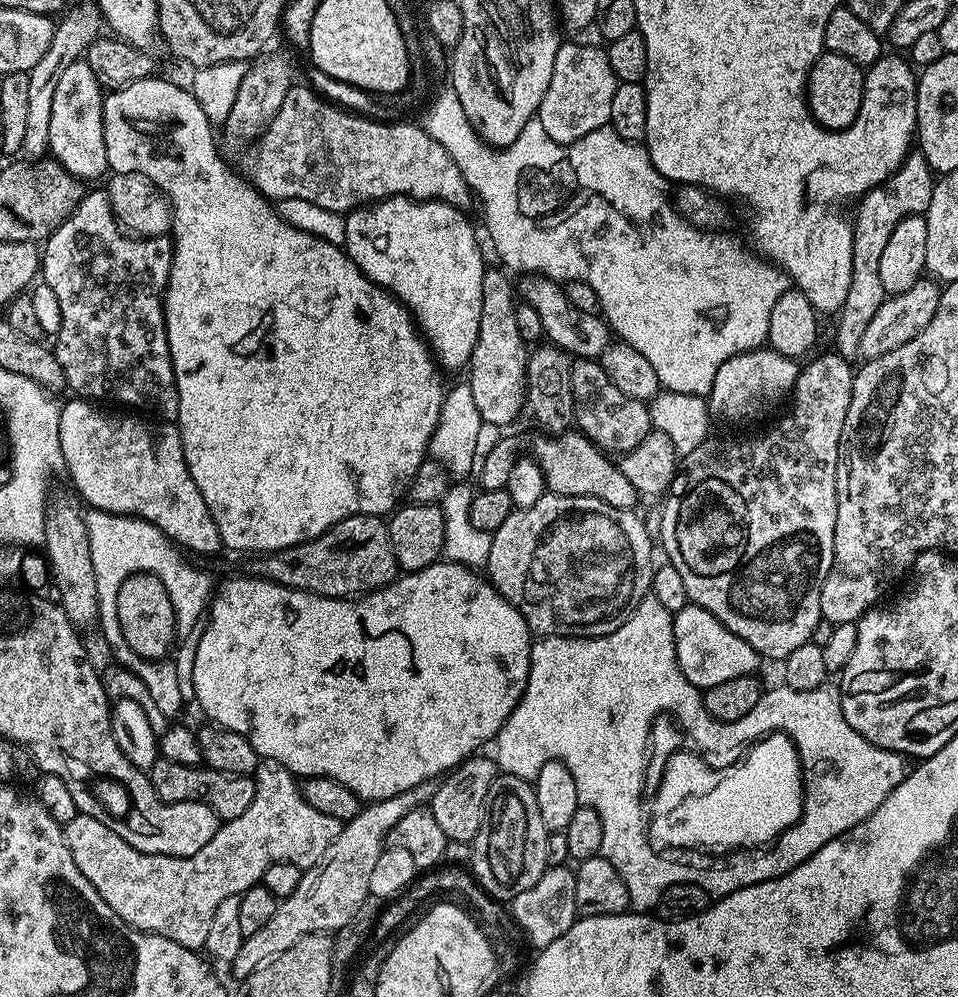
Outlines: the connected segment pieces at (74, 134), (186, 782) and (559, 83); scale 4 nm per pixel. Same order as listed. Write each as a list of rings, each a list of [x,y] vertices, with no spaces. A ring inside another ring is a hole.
[[[87,59],[75,60],[58,78],[58,86],[54,90],[54,106],[50,110],[50,142],[48,152],[51,159],[57,160],[64,169],[76,176],[81,182],[96,180],[103,172],[109,171],[106,158],[106,142],[104,141],[104,98],[105,89],[100,87],[98,78],[94,78],[94,70],[90,70]]]
[[[159,758],[154,762],[150,775],[154,790],[158,798],[162,798],[162,802],[202,802],[210,806],[210,810],[214,810],[214,814],[219,816],[221,821],[238,818],[238,814],[243,814],[256,797],[256,782],[252,776],[226,774],[226,770],[214,770],[200,764],[182,766],[182,762]]]
[[[573,42],[561,43],[554,58],[554,74],[550,74],[550,86],[546,86],[546,94],[540,103],[538,119],[542,122],[542,130],[546,130],[546,134],[550,134],[554,142],[573,144],[586,134],[605,127],[610,118],[610,102],[614,102],[617,83],[614,70],[610,70],[610,58],[603,47],[595,48]]]

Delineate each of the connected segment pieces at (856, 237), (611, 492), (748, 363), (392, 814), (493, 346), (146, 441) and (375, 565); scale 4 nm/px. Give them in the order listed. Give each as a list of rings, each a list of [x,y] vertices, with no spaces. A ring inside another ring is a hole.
[[[919,150],[909,151],[908,157],[900,164],[900,169],[895,172],[888,180],[883,180],[876,188],[865,192],[859,197],[856,210],[856,220],[851,221],[852,225],[852,249],[854,250],[854,259],[850,266],[850,290],[846,290],[846,302],[842,302],[840,311],[835,317],[836,320],[836,344],[835,351],[839,352],[845,358],[854,358],[860,356],[860,343],[862,342],[862,333],[866,326],[870,326],[874,314],[878,314],[878,306],[886,298],[884,287],[882,286],[882,274],[878,270],[882,267],[882,253],[886,251],[886,242],[890,242],[890,234],[894,234],[894,226],[902,222],[908,216],[918,216],[927,213],[932,197],[932,186],[934,183],[934,173],[932,167],[926,162],[926,158]]]
[[[579,430],[559,434],[540,434],[532,444],[531,455],[540,464],[549,493],[558,496],[598,498],[606,506],[635,509],[638,497],[630,478],[622,474],[619,463]]]
[[[767,346],[752,352],[739,352],[734,358],[722,362],[718,374],[714,374],[714,386],[706,397],[709,413],[732,424],[756,420],[767,408],[774,407],[783,396],[785,399],[791,393],[800,369],[801,365],[793,357],[778,354]]]
[[[429,782],[419,784],[394,798],[373,800],[365,803],[353,820],[341,827],[338,838],[330,842],[326,854],[312,868],[304,869],[302,882],[298,882],[298,890],[294,894],[283,897],[276,905],[274,918],[258,930],[258,934],[245,936],[242,950],[234,954],[230,968],[237,981],[245,980],[254,970],[274,959],[278,954],[290,950],[298,938],[306,938],[306,934],[322,932],[335,934],[358,914],[358,906],[368,897],[370,890],[370,874],[378,858],[384,852],[386,841],[392,828],[398,826],[398,818],[402,818],[410,810],[427,805],[436,792],[436,784]]]
[[[489,267],[482,278],[482,320],[478,322],[478,342],[474,342],[474,354],[466,369],[466,383],[474,394],[478,414],[486,423],[493,423],[500,429],[507,429],[526,408],[526,381],[528,378],[528,353],[522,334],[518,334],[518,321],[514,318],[517,306],[514,296],[514,284],[508,281],[509,273],[503,267]]]
[[[72,398],[68,405],[65,403],[60,409],[58,438],[62,446],[64,468],[72,479],[73,486],[76,487],[75,495],[85,505],[88,503],[89,509],[98,512],[135,514],[141,520],[149,520],[155,528],[162,530],[173,544],[189,553],[208,554],[221,551],[218,526],[194,478],[190,478],[190,470],[186,466],[184,457],[184,447],[180,441],[180,429],[175,423],[157,422],[155,419],[141,418],[136,414],[123,416],[120,412],[107,412],[96,404],[99,403],[88,398]]]
[[[351,516],[330,526],[330,530],[318,538],[304,540],[277,552],[265,552],[253,560],[256,561],[251,571],[259,579],[319,596],[356,598],[384,588],[398,576],[394,546],[390,546],[388,520],[378,516]]]

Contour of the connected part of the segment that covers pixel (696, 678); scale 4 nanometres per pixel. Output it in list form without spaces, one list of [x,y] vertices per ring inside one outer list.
[[[689,603],[682,610],[678,610],[672,617],[674,622],[674,650],[678,658],[678,666],[682,674],[695,688],[701,690],[717,686],[732,678],[751,676],[762,664],[762,658],[738,634],[726,630],[710,610],[702,610],[702,606]]]

